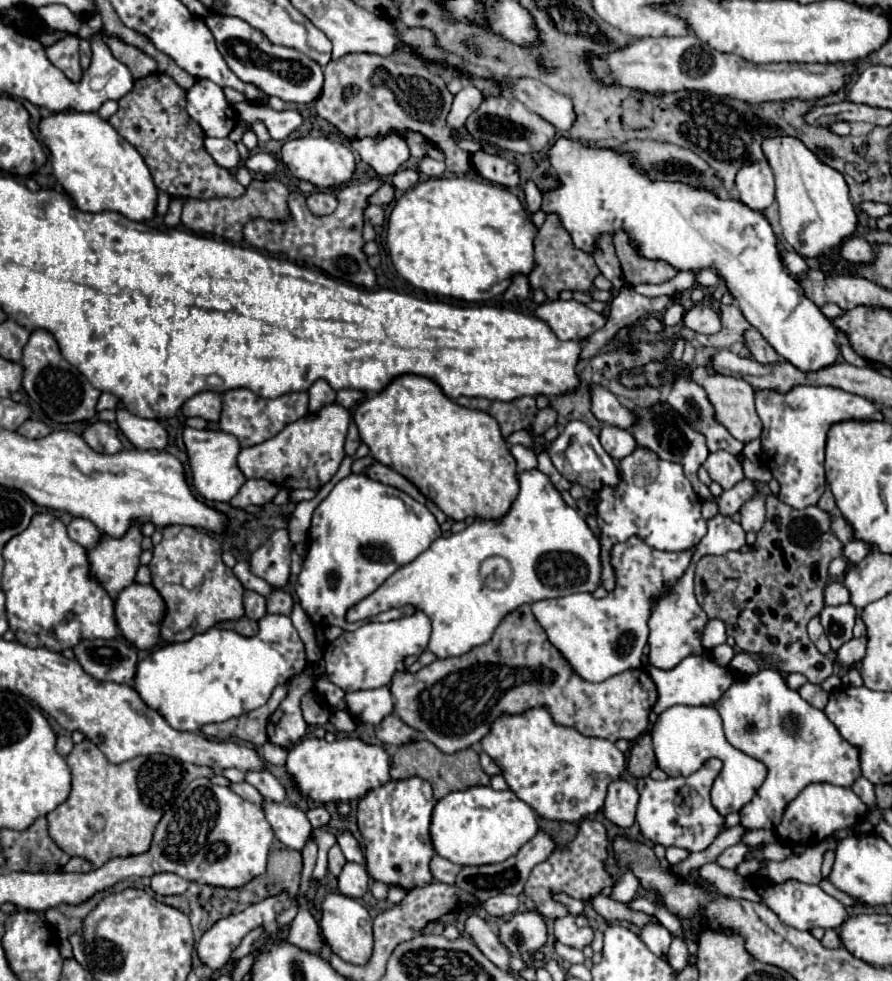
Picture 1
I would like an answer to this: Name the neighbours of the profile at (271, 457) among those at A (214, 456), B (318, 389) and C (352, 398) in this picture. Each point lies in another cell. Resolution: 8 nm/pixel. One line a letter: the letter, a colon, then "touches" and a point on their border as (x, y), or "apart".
A: touches (239, 467)
B: touches (322, 408)
C: touches (343, 406)

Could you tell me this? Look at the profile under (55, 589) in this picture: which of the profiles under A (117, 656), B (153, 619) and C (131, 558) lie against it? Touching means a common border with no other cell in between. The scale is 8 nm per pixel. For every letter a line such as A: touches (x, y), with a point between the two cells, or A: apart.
A: touches (95, 638)
B: touches (115, 619)
C: touches (95, 578)

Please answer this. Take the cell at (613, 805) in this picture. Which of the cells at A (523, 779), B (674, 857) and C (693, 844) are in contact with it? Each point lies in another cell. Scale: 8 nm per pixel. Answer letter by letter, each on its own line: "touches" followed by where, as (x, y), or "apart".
A: touches (607, 790)
B: apart
C: touches (637, 803)

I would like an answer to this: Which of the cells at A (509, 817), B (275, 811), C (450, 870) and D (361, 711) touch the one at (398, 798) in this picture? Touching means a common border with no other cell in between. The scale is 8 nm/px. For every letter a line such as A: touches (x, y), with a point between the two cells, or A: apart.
A: touches (429, 829)
B: apart
C: touches (430, 868)
D: apart

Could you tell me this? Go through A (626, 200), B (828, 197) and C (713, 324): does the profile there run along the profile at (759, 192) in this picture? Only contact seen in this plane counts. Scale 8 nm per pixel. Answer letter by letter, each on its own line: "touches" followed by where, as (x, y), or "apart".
A: touches (748, 206)
B: touches (773, 178)
C: apart

